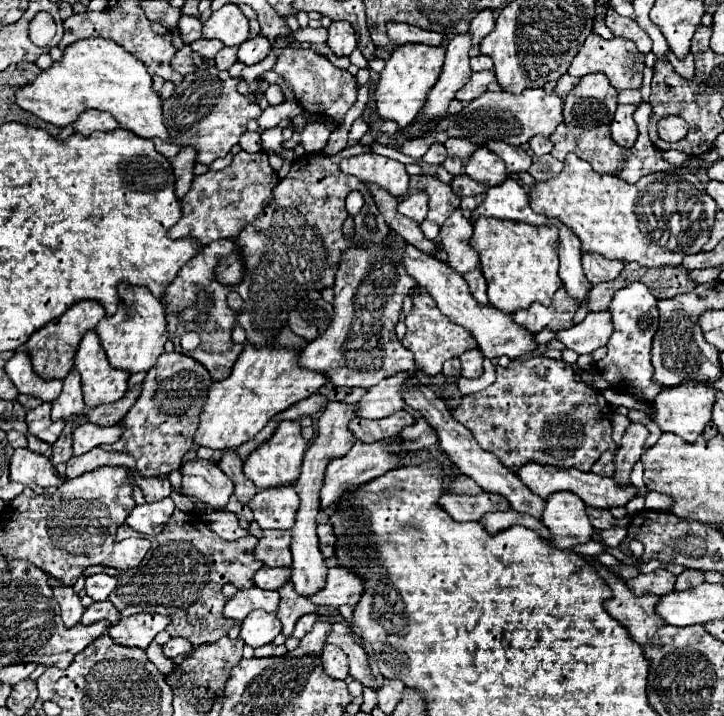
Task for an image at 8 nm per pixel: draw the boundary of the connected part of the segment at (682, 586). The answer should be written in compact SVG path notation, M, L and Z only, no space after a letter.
M686 569L682 575L678 575L678 579L676 579L676 589L678 589L678 591L686 591L686 589L696 587L696 585L700 585L700 583L704 583L702 571Z

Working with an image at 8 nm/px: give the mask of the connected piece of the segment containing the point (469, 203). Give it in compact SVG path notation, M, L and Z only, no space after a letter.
M474 195L474 197L464 197L462 199L462 205L460 205L460 209L462 209L462 213L464 213L464 217L466 219L470 219L470 215L472 215L472 211L480 205L484 201L484 195Z

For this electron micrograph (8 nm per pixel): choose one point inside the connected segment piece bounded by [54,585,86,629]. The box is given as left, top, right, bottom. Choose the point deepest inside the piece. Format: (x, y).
(72, 608)

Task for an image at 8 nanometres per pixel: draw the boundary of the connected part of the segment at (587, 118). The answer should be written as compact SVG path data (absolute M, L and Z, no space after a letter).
M602 73L584 75L580 83L564 99L564 121L590 129L594 125L610 125L618 91Z

